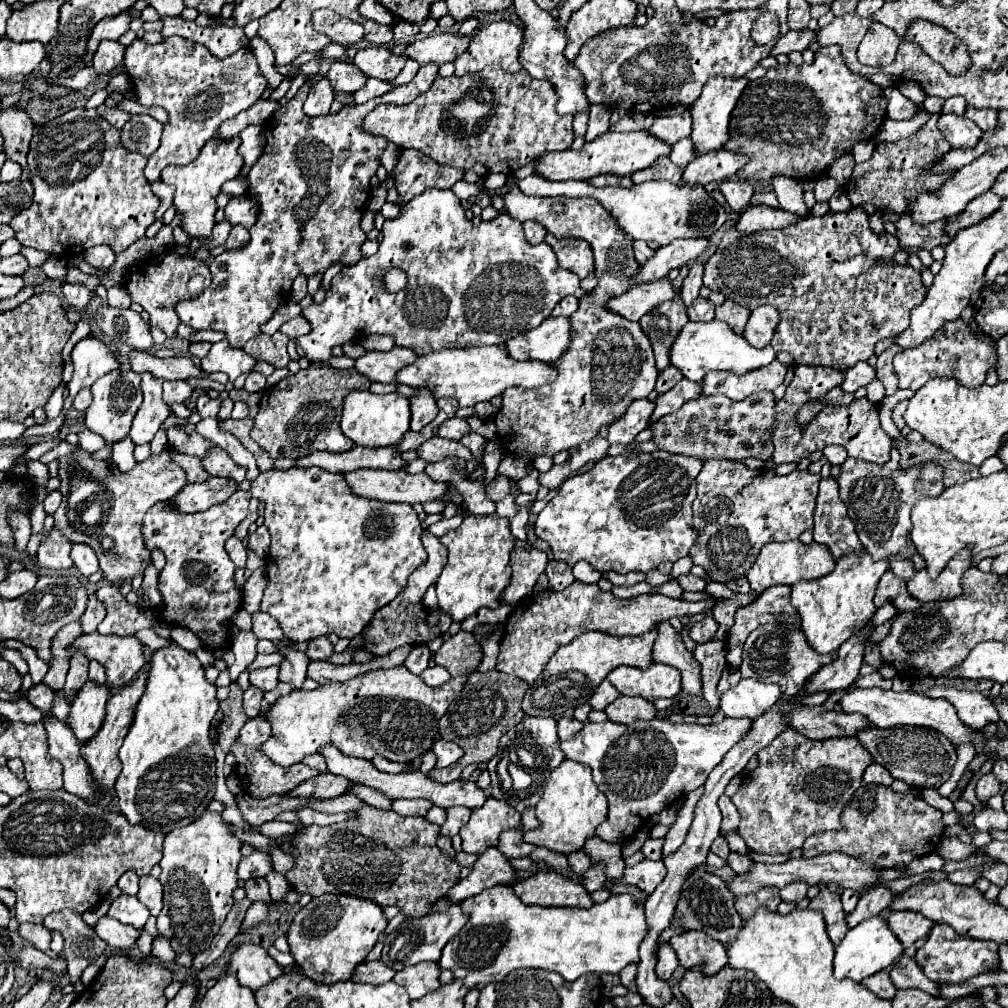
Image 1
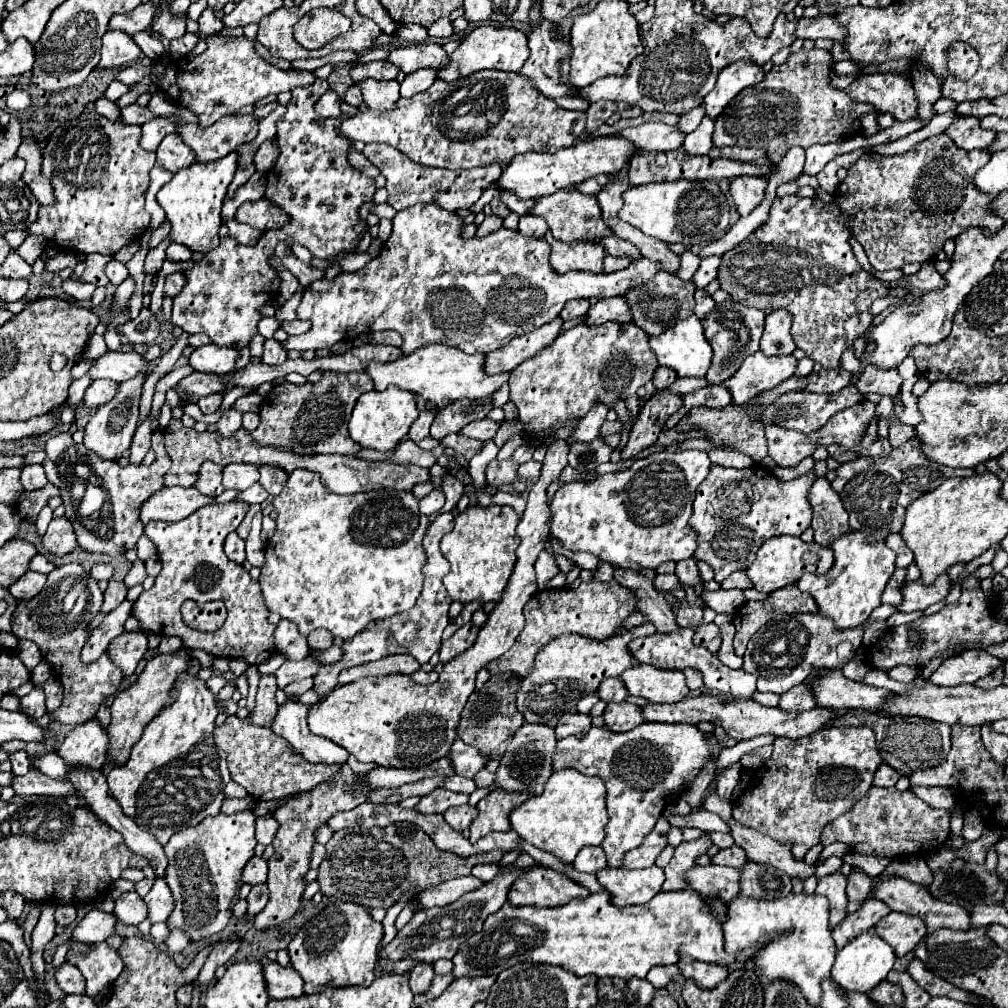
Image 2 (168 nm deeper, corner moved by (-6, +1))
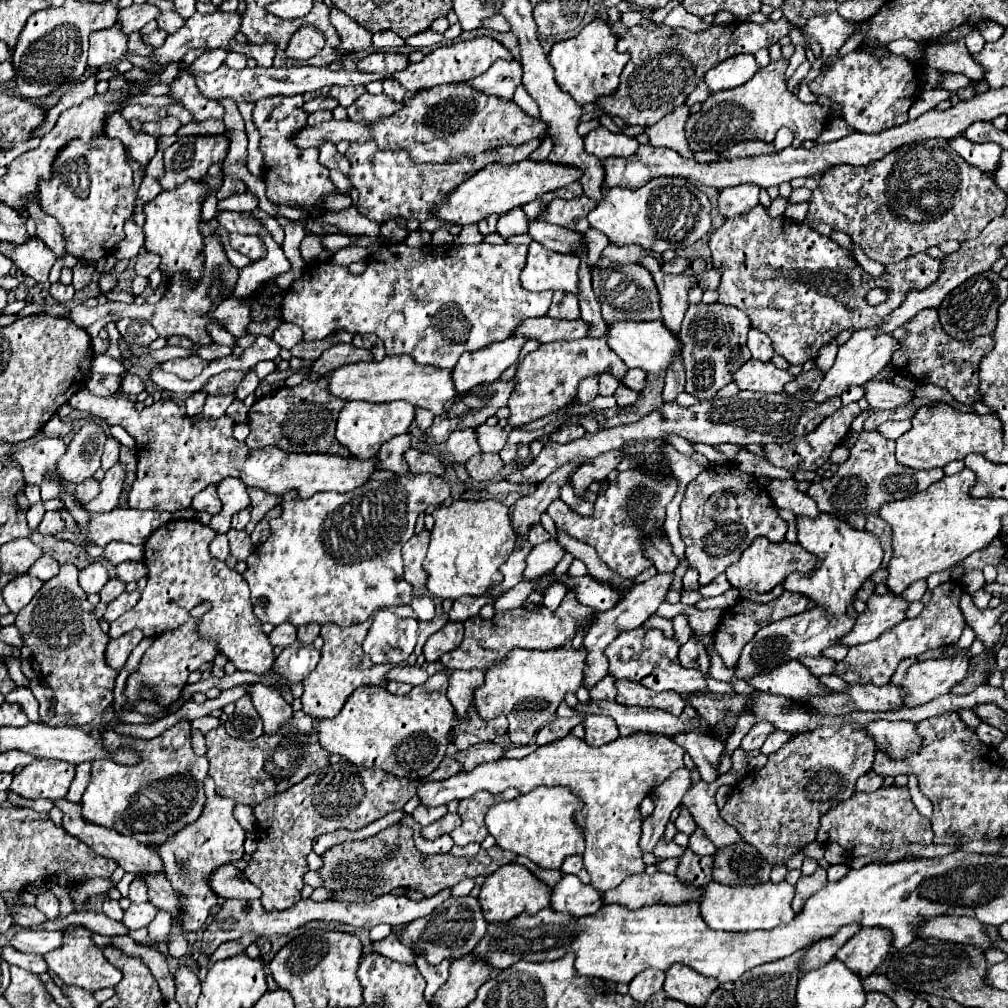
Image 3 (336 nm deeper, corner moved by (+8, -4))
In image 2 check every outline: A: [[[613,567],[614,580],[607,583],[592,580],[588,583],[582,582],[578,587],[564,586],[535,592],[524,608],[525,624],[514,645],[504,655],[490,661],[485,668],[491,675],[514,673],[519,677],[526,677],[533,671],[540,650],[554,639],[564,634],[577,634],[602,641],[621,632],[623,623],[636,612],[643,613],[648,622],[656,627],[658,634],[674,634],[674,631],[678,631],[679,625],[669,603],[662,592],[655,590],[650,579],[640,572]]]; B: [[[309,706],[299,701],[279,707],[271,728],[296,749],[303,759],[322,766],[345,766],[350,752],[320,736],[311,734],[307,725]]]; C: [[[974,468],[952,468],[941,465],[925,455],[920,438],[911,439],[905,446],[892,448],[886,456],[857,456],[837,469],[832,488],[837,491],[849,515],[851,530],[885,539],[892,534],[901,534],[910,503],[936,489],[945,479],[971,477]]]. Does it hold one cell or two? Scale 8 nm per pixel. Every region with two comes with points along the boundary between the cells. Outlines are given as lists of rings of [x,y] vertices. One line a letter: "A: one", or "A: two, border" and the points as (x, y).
A: two, border (614, 580), (623, 586), (627, 586), (634, 592), (637, 599), (636, 606), (639, 611)
B: one
C: one

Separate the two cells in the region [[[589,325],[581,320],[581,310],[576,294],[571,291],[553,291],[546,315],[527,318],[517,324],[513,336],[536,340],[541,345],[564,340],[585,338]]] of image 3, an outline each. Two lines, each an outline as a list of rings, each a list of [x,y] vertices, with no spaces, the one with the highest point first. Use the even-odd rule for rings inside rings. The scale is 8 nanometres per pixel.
[[[553,291],[553,298],[546,315],[559,320],[581,319],[581,310],[576,294],[571,291]]]
[[[548,315],[527,318],[517,324],[513,336],[536,340],[541,345],[564,340],[572,341],[585,338],[589,325],[584,320],[559,320]]]

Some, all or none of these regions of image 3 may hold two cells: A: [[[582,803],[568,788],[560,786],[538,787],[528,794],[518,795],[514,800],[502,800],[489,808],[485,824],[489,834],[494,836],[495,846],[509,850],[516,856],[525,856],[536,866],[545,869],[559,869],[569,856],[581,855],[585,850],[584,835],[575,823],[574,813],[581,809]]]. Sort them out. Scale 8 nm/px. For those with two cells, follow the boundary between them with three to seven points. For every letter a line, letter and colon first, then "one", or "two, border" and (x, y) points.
A: one

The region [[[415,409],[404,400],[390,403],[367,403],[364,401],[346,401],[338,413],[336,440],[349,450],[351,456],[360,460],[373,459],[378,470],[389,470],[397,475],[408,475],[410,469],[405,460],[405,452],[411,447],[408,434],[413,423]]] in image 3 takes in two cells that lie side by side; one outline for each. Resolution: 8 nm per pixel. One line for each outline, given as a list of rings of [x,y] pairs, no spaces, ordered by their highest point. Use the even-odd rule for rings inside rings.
[[[404,400],[390,403],[367,403],[364,401],[346,401],[338,413],[335,436],[336,440],[349,450],[351,456],[360,460],[375,459],[383,444],[396,436],[408,433],[413,423],[415,409]]]
[[[408,433],[396,436],[383,444],[374,459],[378,470],[389,470],[397,475],[408,475],[410,469],[405,460],[405,452],[411,447],[411,439]]]

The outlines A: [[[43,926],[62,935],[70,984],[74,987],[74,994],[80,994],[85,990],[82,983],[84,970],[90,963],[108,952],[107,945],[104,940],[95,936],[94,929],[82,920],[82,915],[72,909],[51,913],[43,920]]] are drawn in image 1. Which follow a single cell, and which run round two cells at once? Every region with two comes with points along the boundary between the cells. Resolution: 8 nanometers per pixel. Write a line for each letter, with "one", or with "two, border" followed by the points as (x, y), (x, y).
A: one

